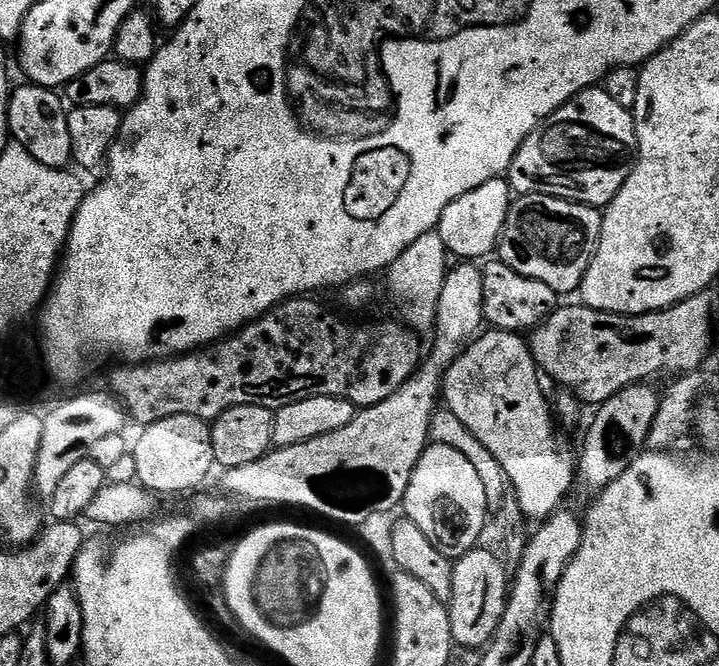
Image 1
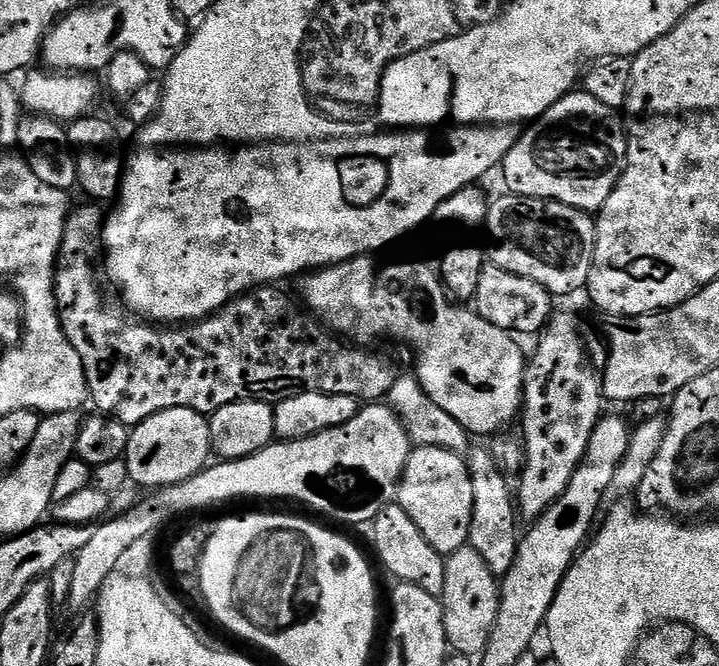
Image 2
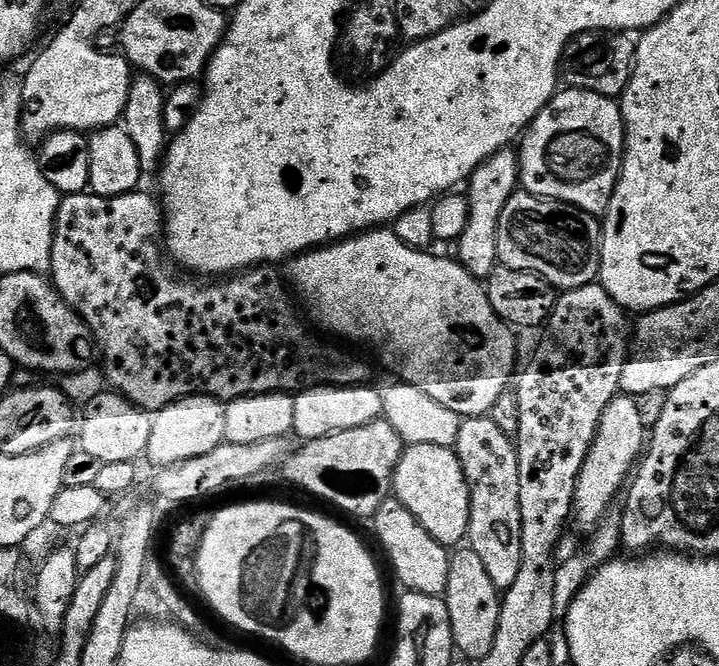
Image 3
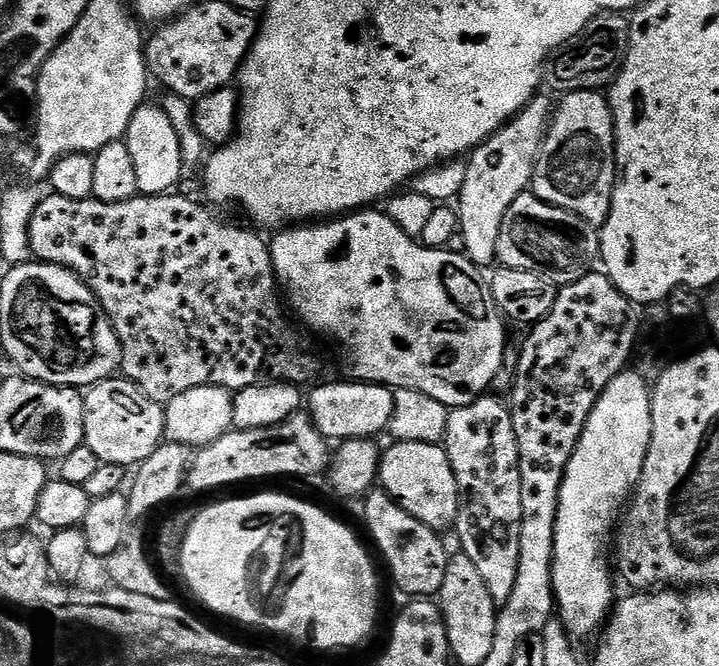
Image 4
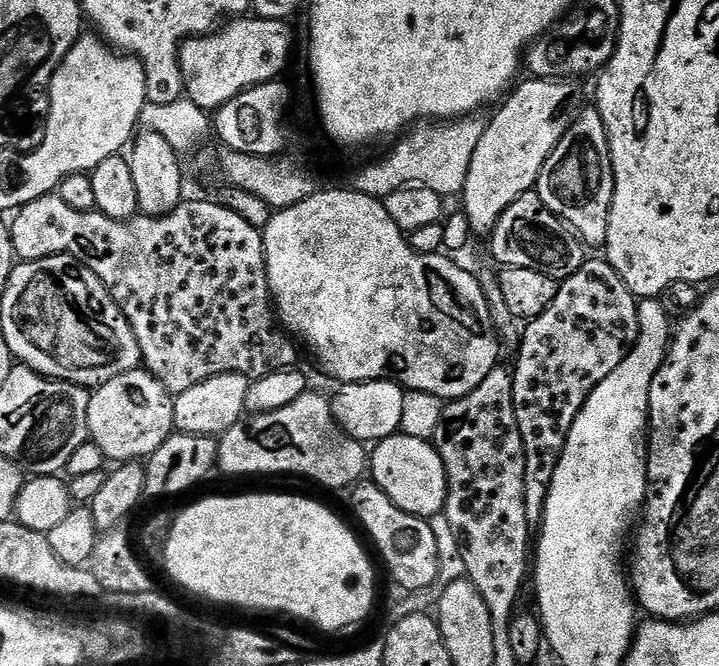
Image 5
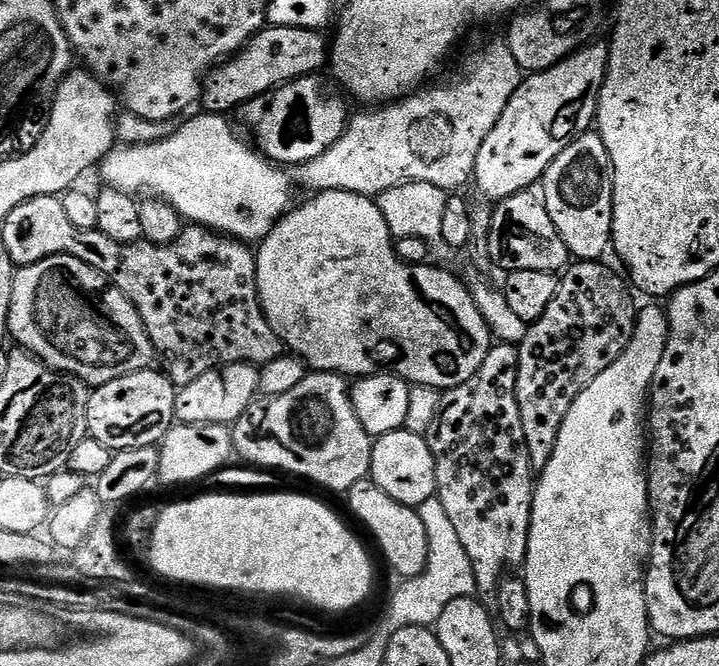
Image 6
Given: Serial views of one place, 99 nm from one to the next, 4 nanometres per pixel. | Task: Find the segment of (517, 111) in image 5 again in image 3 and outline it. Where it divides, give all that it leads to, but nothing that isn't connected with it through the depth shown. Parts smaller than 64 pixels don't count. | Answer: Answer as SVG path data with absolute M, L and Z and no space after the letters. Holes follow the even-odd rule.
M505 150L484 160L482 166L474 170L471 180L467 181L468 221L466 230L458 241L458 259L461 266L481 282L487 281L498 266L498 218L502 218L506 202L510 202L510 198L518 190L519 179L520 157L515 151Z

